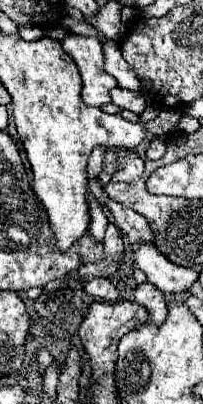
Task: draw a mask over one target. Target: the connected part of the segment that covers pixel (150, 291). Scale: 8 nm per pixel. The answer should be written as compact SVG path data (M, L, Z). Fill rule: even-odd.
M150 282L140 284L134 294L136 294L136 304L140 304L140 306L144 306L148 310L150 322L162 324L166 320L166 316L168 316L166 298L164 298L164 294L156 286L152 286Z

